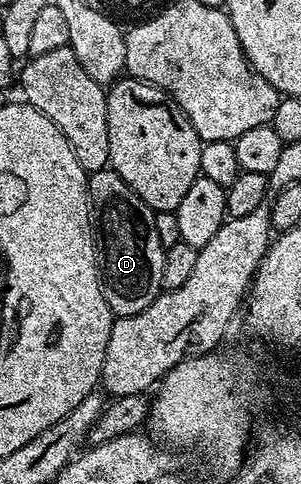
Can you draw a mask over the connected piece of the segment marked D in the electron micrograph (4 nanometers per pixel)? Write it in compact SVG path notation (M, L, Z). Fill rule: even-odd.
M111 167L91 173L88 202L92 230L96 237L96 262L100 266L100 285L110 310L117 317L138 314L150 306L164 288L162 262L164 247L155 226L156 213L122 182Z

